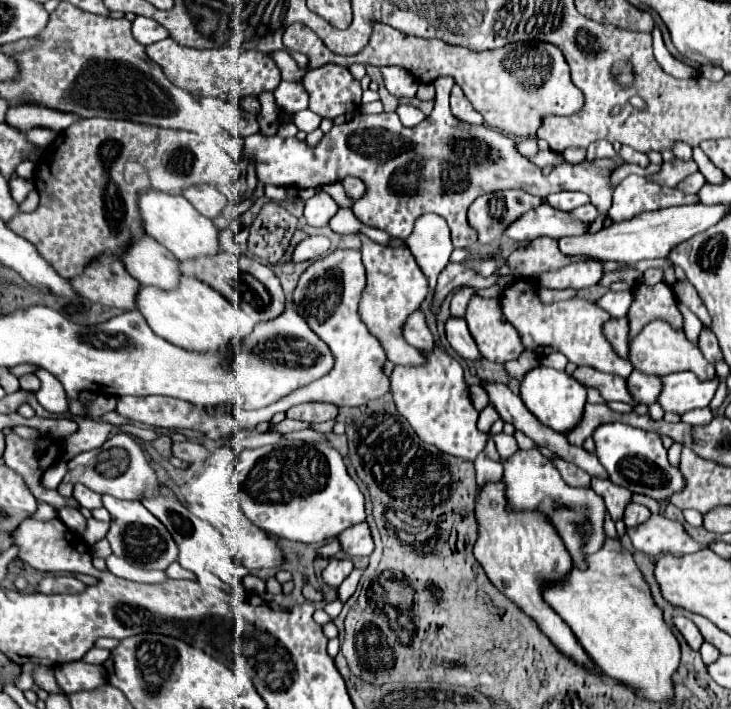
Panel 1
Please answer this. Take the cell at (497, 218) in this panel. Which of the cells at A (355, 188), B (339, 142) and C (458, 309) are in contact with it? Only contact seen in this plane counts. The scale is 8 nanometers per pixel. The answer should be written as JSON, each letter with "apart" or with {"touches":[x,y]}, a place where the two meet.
{"A":"apart","B":{"touches":[492,192]},"C":"apart"}

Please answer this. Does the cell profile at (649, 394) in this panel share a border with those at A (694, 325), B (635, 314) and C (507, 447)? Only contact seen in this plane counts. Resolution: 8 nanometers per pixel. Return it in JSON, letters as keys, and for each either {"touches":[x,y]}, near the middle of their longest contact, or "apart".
{"A":"apart","B":"apart","C":"apart"}

